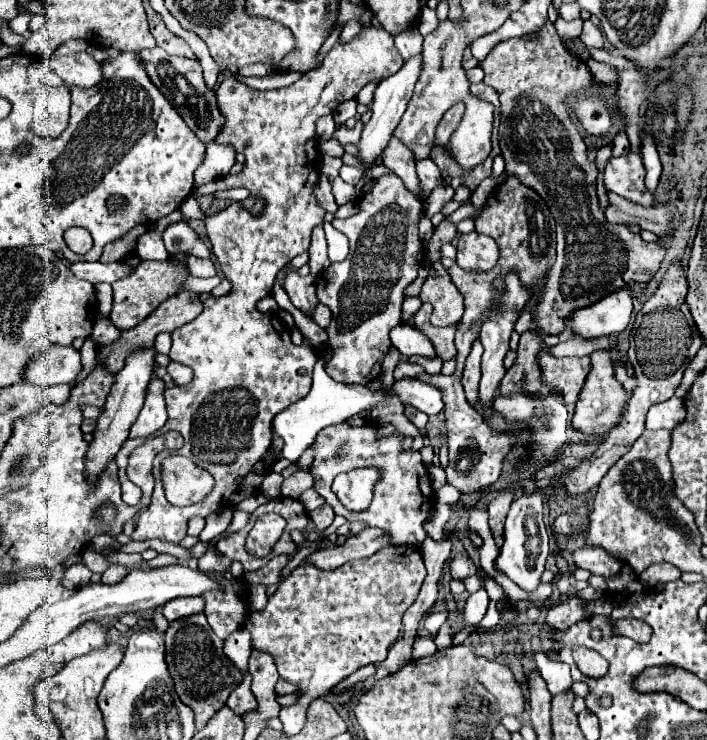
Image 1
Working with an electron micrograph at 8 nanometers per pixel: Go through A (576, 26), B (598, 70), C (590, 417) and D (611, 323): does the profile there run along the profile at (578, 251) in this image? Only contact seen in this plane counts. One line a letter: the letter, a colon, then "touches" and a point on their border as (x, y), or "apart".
A: touches (556, 32)
B: touches (589, 72)
C: apart
D: touches (595, 302)

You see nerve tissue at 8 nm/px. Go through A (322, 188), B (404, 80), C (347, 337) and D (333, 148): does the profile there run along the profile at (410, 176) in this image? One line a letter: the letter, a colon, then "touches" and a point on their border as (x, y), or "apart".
A: apart
B: touches (386, 145)
C: touches (404, 183)
D: apart

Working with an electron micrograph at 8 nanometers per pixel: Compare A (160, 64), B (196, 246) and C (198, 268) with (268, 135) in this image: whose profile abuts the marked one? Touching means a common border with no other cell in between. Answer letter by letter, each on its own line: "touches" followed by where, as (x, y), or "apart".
A: touches (220, 114)
B: touches (211, 252)
C: touches (217, 265)

